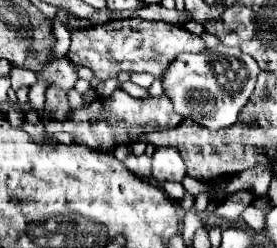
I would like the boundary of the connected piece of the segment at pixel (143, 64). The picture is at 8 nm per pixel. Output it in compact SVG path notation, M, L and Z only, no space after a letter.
M123 19L107 21L103 25L93 25L71 35L69 59L75 65L93 69L95 77L105 81L117 77L121 71L129 73L151 73L161 79L165 69L173 63L179 53L203 53L205 43L201 37L189 33L183 25L171 25L163 21L143 21L143 19Z

